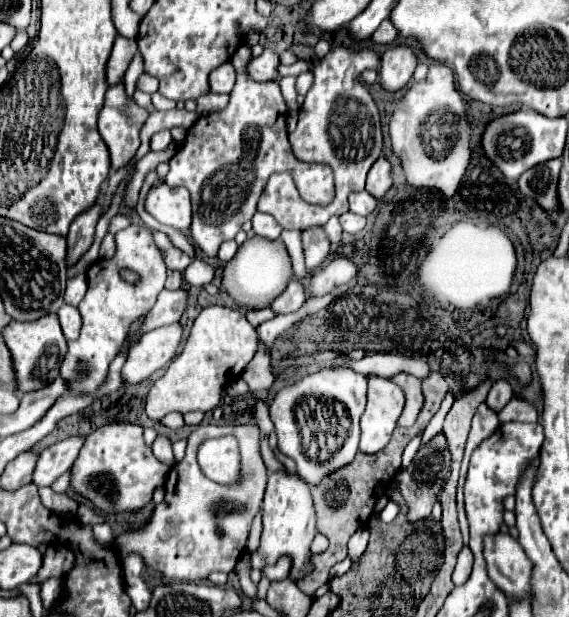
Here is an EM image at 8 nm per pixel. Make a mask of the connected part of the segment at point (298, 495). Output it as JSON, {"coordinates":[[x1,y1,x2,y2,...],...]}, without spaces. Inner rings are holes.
{"coordinates":[[276,470,270,474,262,506,262,522,264,532,258,552,251,554,251,567,255,569,276,564,276,560,286,554,292,558,292,572,290,572,292,582,310,572,310,564,306,564,306,560,310,558,310,542,316,534,316,518,314,518,314,502,310,486,298,474,288,474,286,470]]}

